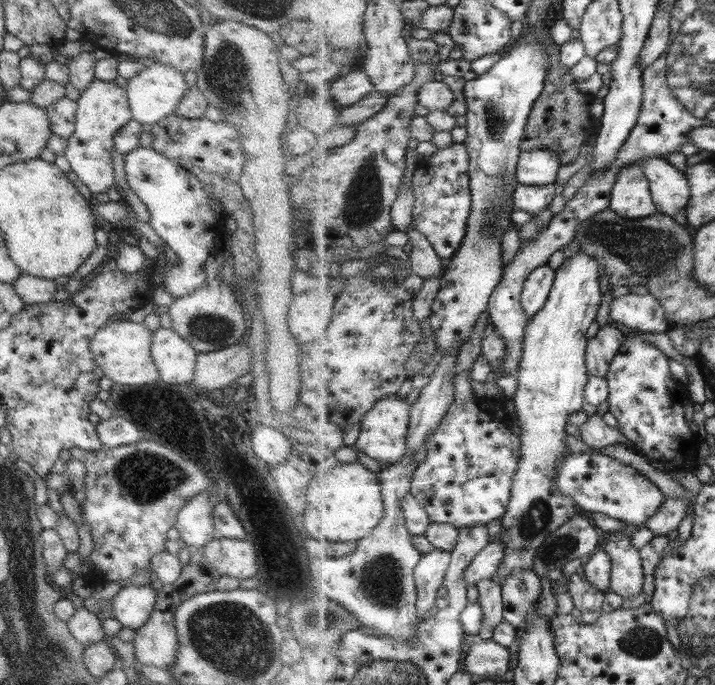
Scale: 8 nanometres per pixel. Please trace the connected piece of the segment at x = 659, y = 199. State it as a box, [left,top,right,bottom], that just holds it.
[642,157,693,218]

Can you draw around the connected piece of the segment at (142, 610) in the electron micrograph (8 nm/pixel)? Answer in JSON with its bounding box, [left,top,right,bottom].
[109,584,157,630]

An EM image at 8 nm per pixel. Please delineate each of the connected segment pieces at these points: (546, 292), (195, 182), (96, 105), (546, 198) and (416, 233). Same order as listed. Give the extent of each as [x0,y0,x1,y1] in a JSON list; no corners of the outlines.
[[523,266,557,318],[124,147,216,299],[63,78,132,196],[513,183,559,216],[406,226,444,280]]

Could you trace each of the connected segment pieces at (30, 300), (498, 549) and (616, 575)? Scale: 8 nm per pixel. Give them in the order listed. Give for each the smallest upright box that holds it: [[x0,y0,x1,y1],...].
[[12,273,58,304],[466,540,506,585],[602,531,646,599]]

